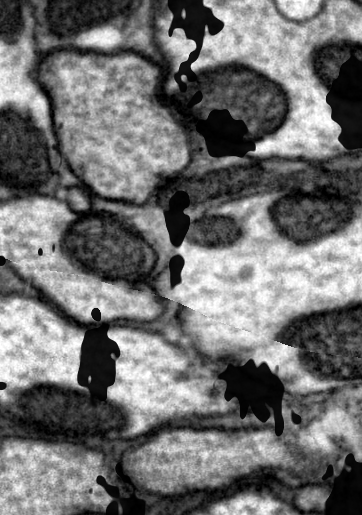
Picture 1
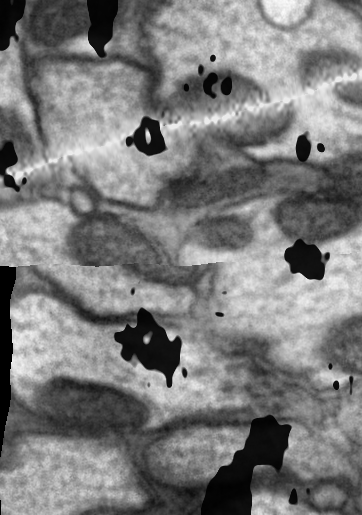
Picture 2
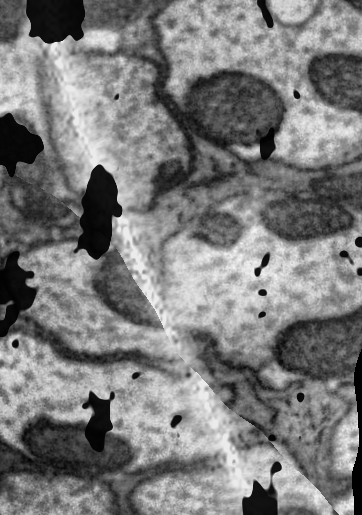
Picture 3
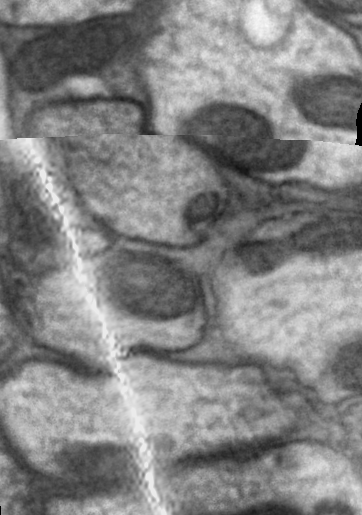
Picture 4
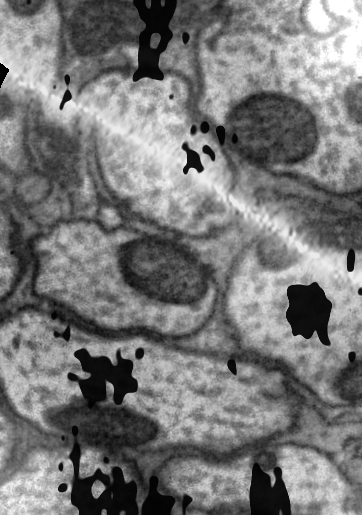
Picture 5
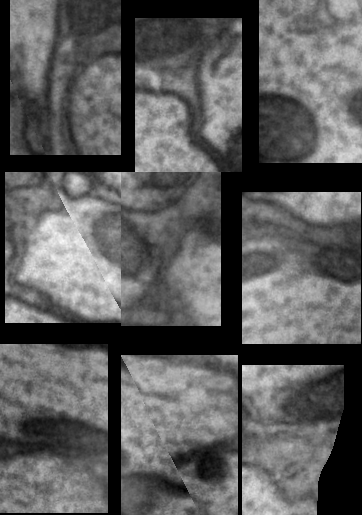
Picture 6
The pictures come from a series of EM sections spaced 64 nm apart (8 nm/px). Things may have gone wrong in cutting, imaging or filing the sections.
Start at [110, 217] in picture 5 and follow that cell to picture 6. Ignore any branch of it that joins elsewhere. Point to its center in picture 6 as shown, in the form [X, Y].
[77, 184]

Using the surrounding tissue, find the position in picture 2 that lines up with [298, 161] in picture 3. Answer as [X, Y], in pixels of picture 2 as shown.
[314, 161]

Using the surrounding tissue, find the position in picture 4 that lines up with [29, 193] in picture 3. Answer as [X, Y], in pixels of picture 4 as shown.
[27, 220]

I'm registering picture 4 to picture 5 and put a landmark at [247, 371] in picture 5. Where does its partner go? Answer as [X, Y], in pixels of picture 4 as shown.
[256, 373]

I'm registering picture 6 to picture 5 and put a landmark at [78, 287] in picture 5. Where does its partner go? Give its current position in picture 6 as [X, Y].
[55, 276]

